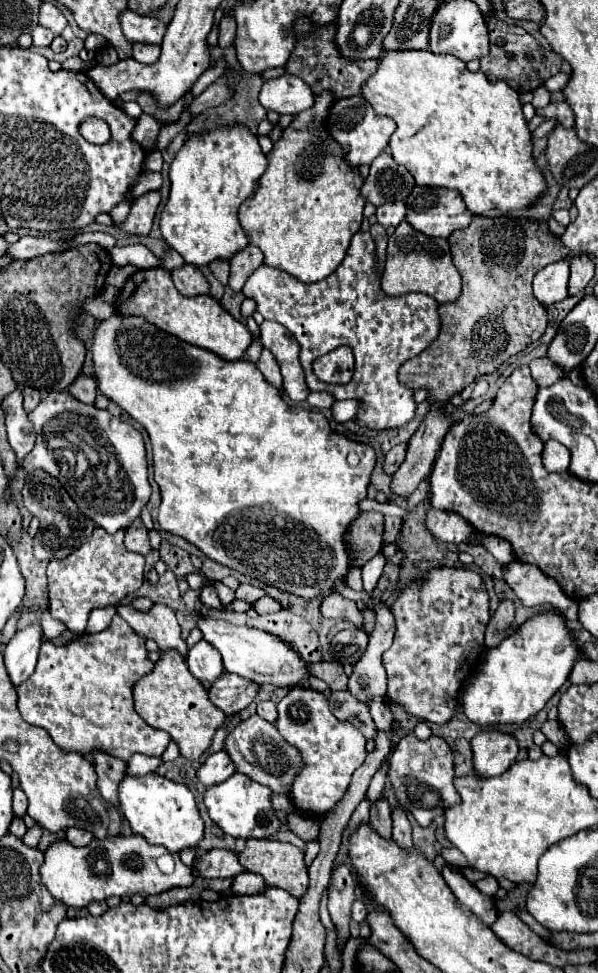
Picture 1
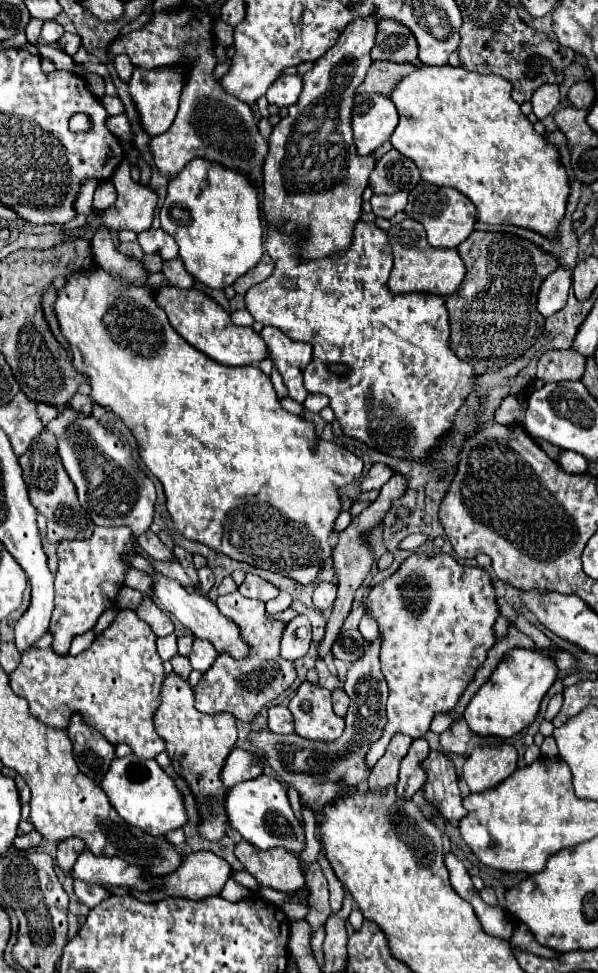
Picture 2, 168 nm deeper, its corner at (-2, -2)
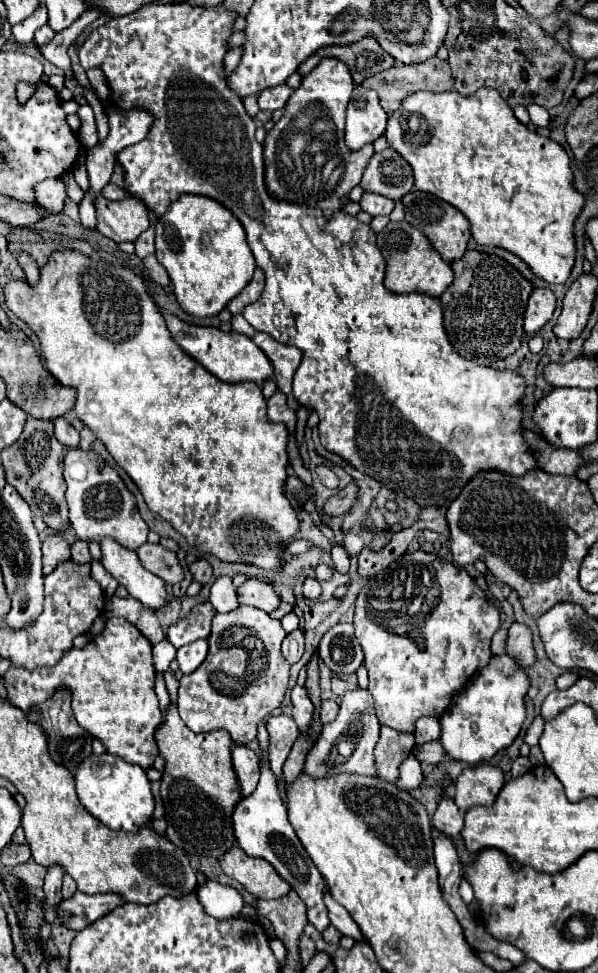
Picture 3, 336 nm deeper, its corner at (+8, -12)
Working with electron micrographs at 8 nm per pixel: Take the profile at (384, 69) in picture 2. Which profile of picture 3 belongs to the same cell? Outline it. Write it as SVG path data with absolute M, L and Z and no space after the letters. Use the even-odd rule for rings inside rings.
M434 57L426 63L416 65L394 65L392 69L374 75L362 83L362 87L370 87L378 93L382 109L386 113L396 111L404 97L416 91L450 91L452 89L452 73L446 61Z

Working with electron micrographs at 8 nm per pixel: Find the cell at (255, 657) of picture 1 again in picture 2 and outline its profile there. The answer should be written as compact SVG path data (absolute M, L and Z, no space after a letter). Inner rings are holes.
M152 571L152 573L148 573L148 575L150 575L150 579L152 579L152 591L154 591L154 595L158 597L162 609L170 611L184 627L188 627L188 629L194 633L194 637L198 637L198 639L208 639L220 653L222 653L222 651L228 651L228 653L236 655L238 659L240 659L240 657L246 657L248 645L242 641L240 631L236 629L236 625L234 625L232 621L228 621L228 619L218 611L216 603L212 603L212 601L210 601L208 597L204 597L204 595L188 593L176 579L166 577L166 575L158 573L158 571Z

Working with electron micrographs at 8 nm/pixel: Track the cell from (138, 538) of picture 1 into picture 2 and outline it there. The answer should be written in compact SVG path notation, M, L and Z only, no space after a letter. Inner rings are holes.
M152 531L142 533L140 539L138 539L138 545L144 549L144 553L150 559L156 559L156 561L174 561L174 553Z

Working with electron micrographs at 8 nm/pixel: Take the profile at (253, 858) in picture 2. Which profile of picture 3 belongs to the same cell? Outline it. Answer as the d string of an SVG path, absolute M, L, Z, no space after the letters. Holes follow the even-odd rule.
M232 847L220 859L222 871L242 883L258 899L280 899L288 895L290 885L264 859L248 857L240 847Z

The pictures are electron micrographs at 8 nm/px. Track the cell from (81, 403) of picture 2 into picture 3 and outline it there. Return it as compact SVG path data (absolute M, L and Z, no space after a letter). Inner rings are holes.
M58 417L54 421L54 435L62 445L70 445L70 447L76 447L78 439L80 439L78 431L64 417Z

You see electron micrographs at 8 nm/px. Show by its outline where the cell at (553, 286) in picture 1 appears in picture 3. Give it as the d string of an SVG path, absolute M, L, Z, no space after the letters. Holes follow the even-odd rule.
M534 289L528 305L526 305L526 313L524 313L524 331L528 335L534 335L540 327L544 327L556 309L556 297L550 289Z

